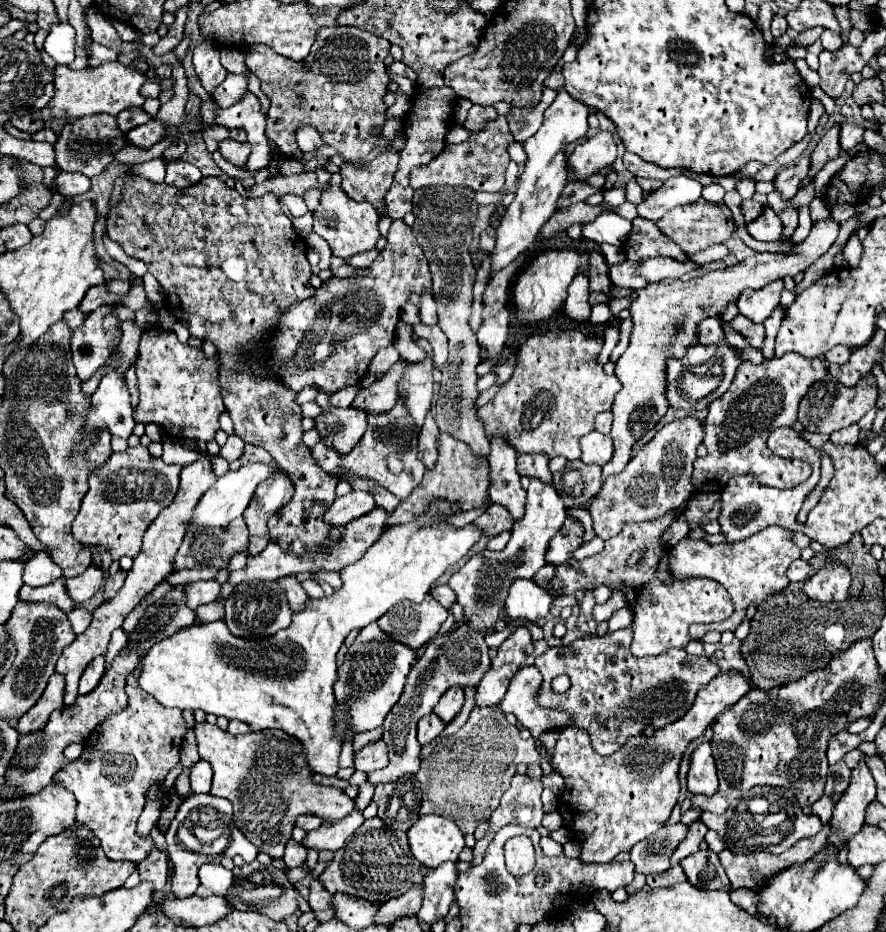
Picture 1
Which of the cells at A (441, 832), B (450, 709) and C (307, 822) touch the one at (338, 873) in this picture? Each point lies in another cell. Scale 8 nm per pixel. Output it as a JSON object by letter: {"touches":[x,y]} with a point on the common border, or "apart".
{"A":{"touches":[411,851]},"B":"apart","C":"apart"}

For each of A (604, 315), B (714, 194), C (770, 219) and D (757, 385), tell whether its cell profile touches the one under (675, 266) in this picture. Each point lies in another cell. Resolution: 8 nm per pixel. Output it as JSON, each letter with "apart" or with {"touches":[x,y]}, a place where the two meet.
{"A":"apart","B":"apart","C":"apart","D":"apart"}

